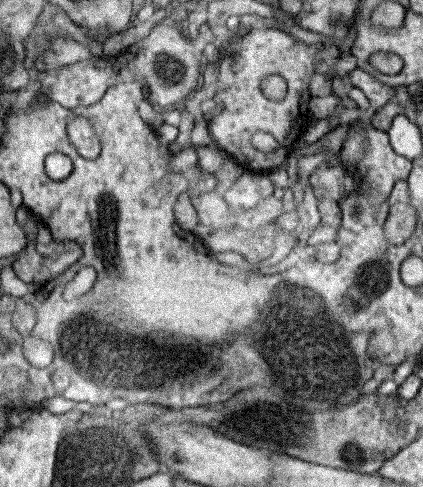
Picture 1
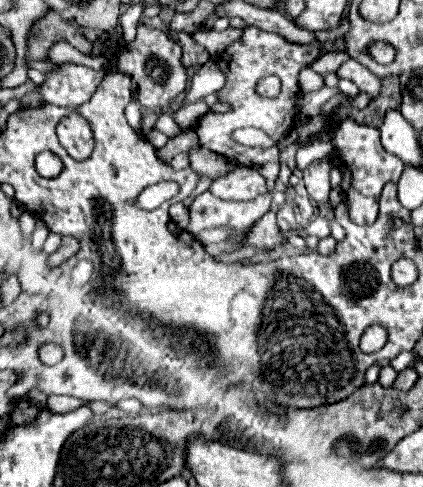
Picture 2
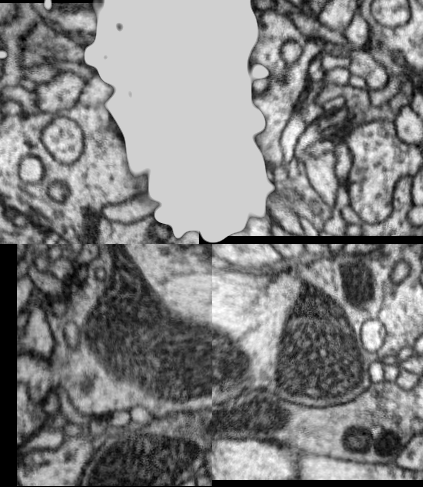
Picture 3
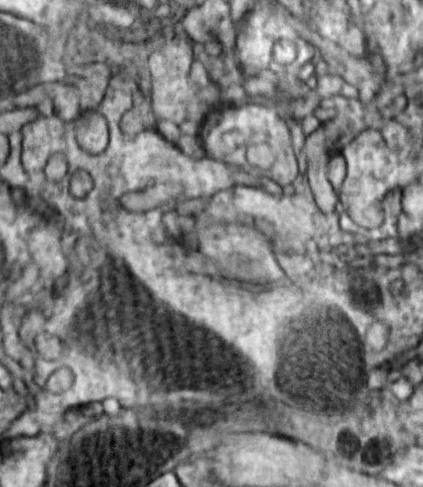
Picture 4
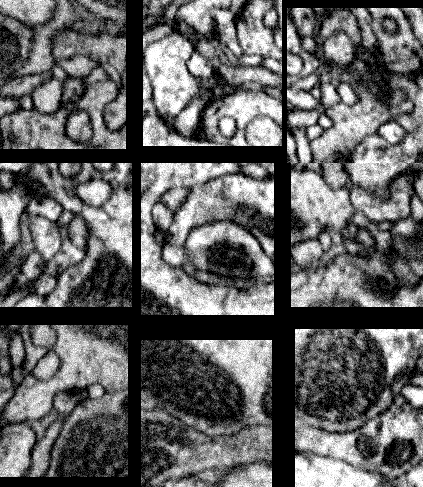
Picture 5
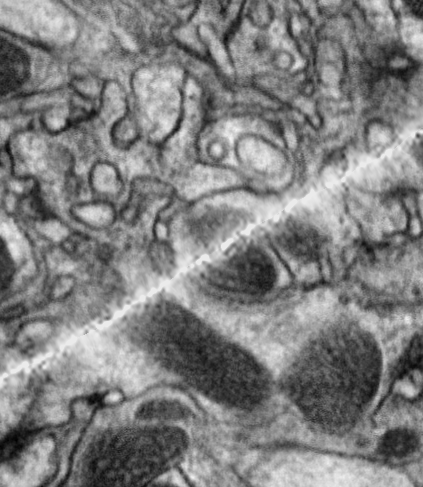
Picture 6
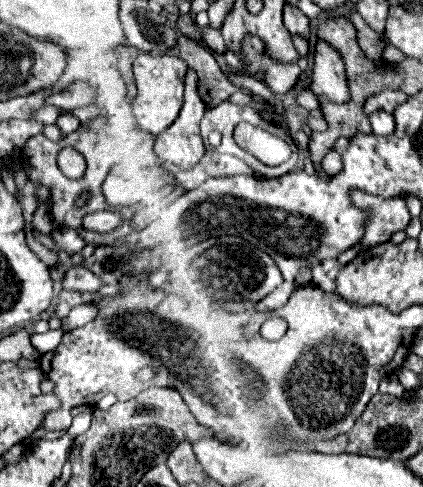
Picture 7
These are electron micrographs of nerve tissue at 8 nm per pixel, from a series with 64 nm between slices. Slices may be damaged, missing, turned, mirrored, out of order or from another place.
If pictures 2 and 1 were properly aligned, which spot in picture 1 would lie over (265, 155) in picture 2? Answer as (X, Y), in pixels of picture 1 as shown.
(273, 160)

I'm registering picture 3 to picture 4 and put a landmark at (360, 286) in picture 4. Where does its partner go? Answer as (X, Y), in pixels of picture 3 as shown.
(356, 283)

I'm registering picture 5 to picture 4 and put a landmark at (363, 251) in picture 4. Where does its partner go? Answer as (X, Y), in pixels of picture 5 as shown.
(376, 232)

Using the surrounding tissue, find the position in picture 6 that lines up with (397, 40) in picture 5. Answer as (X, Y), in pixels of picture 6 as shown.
(386, 36)

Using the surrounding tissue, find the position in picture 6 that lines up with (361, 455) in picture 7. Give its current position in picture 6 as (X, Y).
(371, 458)

